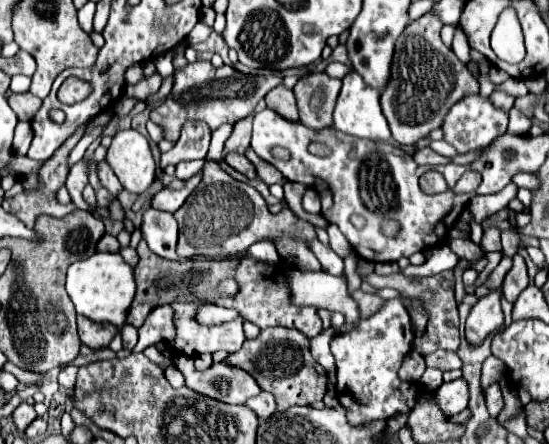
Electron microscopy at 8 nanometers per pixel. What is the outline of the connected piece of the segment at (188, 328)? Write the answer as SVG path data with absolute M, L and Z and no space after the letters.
M188 301L188 303L170 303L170 307L174 309L174 329L176 329L176 337L170 341L170 347L174 347L176 355L188 355L188 357L196 357L202 353L214 353L214 351L228 351L228 353L236 353L240 351L242 343L246 341L244 331L242 331L242 323L244 319L238 317L234 321L226 321L222 325L202 325L196 321L196 311L198 307L204 305L204 301Z

